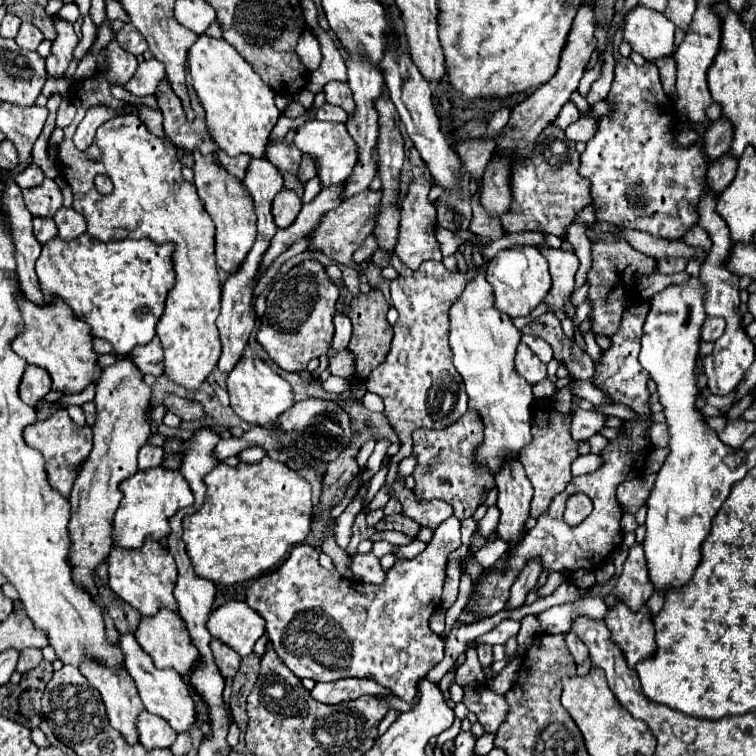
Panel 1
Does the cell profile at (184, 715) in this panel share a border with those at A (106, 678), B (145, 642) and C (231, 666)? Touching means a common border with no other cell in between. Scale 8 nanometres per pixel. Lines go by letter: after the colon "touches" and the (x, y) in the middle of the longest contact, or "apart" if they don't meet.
A: touches (135, 686)
B: touches (152, 660)
C: apart

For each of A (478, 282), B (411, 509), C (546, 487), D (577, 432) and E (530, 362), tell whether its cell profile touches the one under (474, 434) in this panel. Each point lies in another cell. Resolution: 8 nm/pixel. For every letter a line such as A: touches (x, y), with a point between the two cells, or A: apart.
A: touches (482, 434)
B: touches (434, 498)
C: apart
D: apart
E: apart

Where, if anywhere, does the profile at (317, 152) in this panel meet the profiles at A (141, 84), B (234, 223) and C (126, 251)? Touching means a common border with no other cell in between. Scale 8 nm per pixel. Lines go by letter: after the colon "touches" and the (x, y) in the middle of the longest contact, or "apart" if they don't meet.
A: apart
B: apart
C: apart

